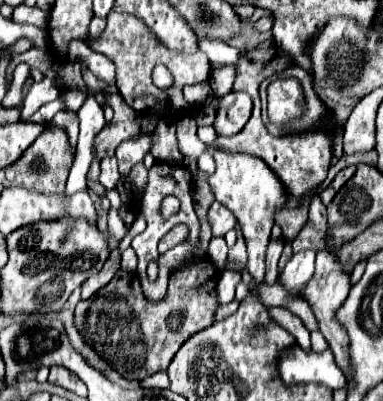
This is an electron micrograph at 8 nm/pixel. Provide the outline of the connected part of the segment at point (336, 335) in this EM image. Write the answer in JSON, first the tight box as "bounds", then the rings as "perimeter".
{"bounds":[300,252,352,380],"perimeter":[[[318,252],[316,272],[314,272],[308,288],[304,288],[304,296],[300,296],[300,298],[304,298],[310,304],[312,312],[318,320],[318,328],[324,334],[328,348],[334,354],[336,366],[342,368],[346,380],[352,380],[352,368],[350,368],[350,356],[348,356],[348,334],[344,332],[342,324],[336,320],[336,310],[340,308],[340,304],[344,304],[348,292],[350,292],[350,274],[344,270],[344,266],[330,252]]]}

